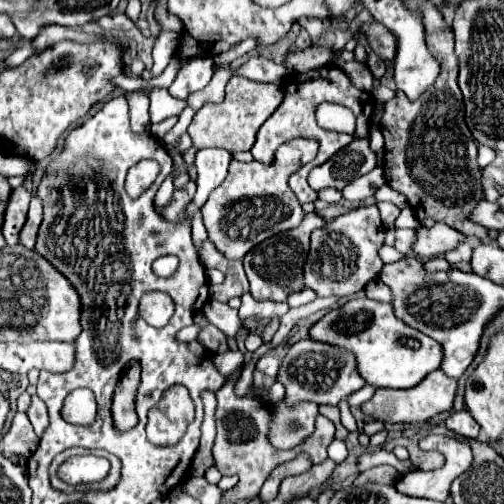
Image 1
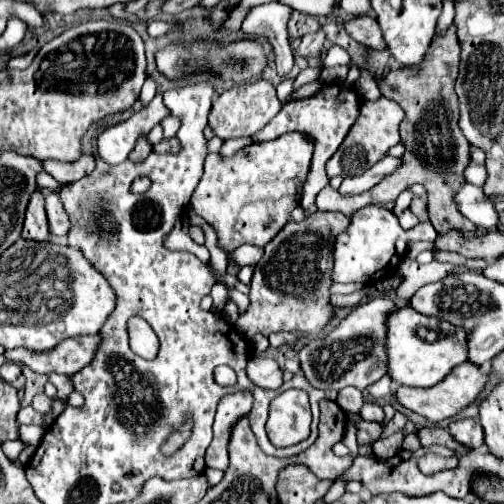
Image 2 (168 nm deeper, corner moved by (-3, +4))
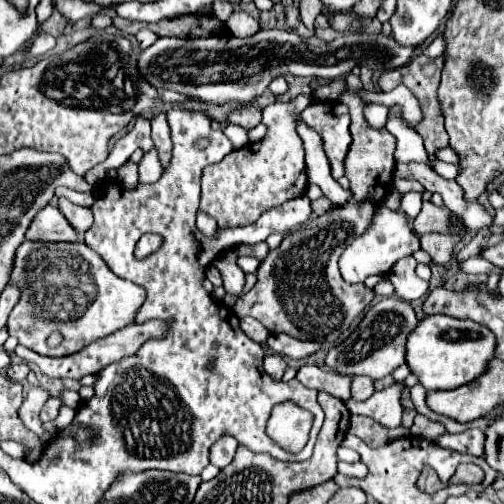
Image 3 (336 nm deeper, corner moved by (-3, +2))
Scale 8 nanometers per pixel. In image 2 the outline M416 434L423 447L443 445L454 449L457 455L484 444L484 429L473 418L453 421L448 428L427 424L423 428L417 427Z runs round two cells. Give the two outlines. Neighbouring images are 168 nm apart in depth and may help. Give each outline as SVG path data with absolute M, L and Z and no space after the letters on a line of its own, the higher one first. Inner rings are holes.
M460 419L448 425L448 432L460 443L470 449L477 449L484 444L484 429L475 419Z
M427 424L423 428L417 427L416 434L419 437L420 444L425 448L430 445L443 445L454 449L457 455L469 451L467 447L456 443L456 439L448 432L448 428L443 428L439 425Z

